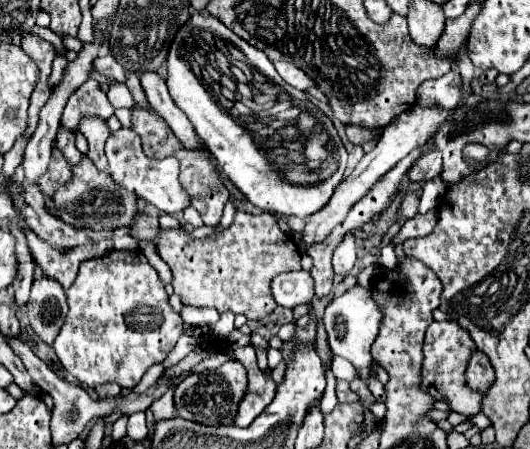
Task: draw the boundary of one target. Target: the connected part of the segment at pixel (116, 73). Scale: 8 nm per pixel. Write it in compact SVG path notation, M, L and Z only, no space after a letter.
M110 53L96 57L96 61L94 61L94 71L100 73L100 75L104 75L104 77L114 79L116 83L126 85L126 71L116 63L116 59L114 59Z

